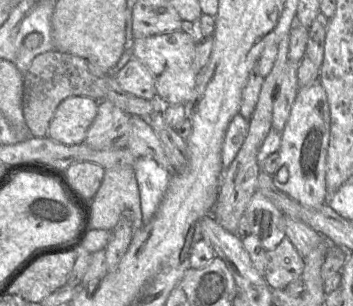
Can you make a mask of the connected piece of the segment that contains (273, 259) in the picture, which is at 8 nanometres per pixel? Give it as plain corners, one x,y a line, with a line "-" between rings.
285,237
273,250
267,251
263,276
271,289
283,289
290,282
301,277
303,269
304,257

